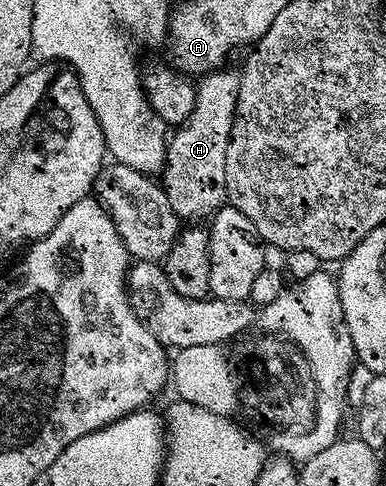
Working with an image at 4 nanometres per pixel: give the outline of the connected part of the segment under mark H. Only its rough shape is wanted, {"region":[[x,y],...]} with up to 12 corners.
{"region":[[239,73],[196,84],[171,133],[162,173],[171,215],[226,204],[226,148]]}

